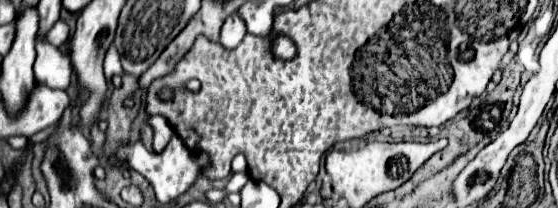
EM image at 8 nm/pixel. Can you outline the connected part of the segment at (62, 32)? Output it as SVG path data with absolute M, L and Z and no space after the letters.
M57 20L46 34L46 38L49 43L61 46L69 38L69 26L63 20Z

